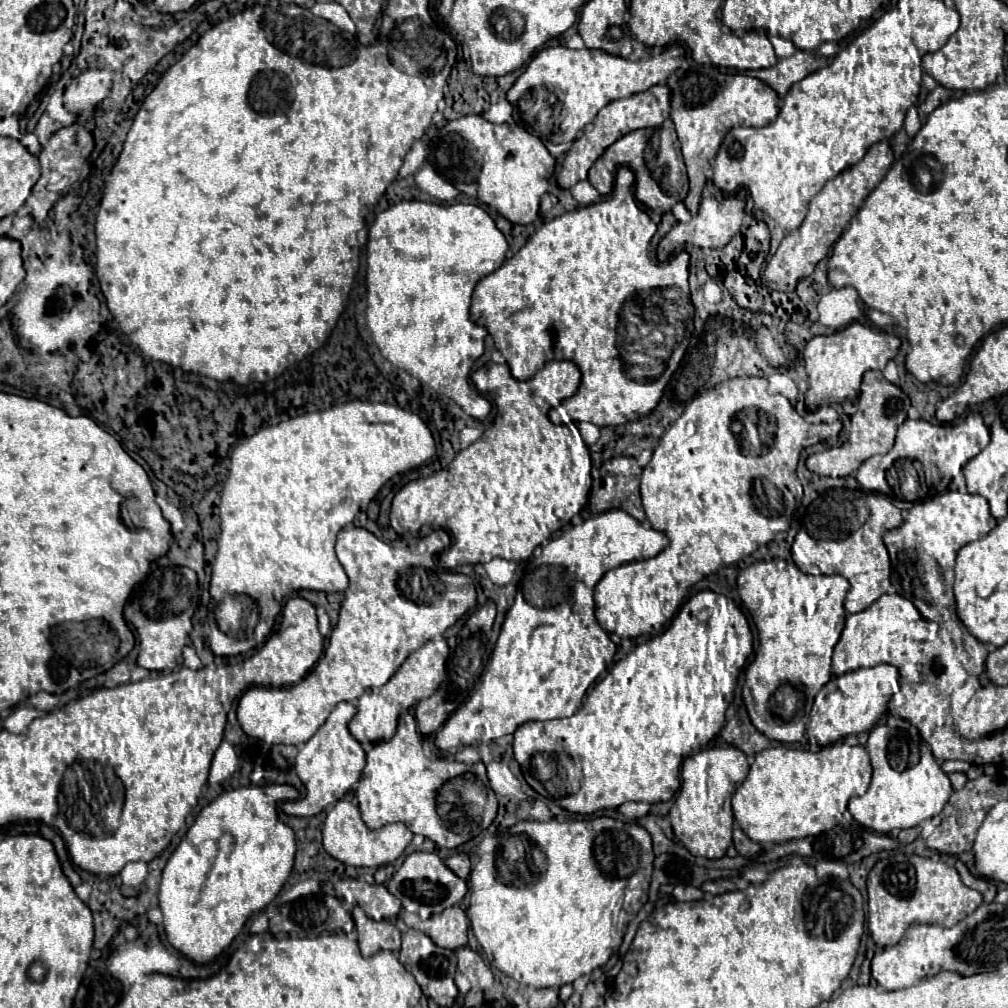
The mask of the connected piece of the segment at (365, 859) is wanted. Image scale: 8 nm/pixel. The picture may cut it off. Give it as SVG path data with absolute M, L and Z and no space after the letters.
M338 801L326 815L326 821L322 825L322 845L326 853L330 853L336 861L352 865L352 867L382 867L386 863L396 861L404 849L412 841L412 833L402 823L390 823L380 827L378 831L368 829L362 819L358 807L354 807L348 801Z

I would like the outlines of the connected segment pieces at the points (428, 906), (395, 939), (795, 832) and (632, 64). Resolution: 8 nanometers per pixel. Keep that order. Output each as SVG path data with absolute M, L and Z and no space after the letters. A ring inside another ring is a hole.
M414 851L404 859L404 863L396 869L396 873L390 879L388 891L396 895L402 901L404 911L418 913L420 917L428 917L434 913L442 913L444 909L458 905L466 897L466 881L456 877L434 853Z
M354 907L352 917L358 931L358 947L364 957L370 957L372 953L378 953L382 949L394 953L400 949L400 931L396 929L396 925L392 925L390 921L374 921L360 907Z
M826 745L820 751L792 749L792 747L770 747L756 755L750 765L748 777L732 795L732 810L735 824L756 843L786 843L794 839L804 839L820 835L834 829L852 797L864 795L872 779L870 757L862 745Z
M562 45L546 47L532 57L524 73L506 93L512 105L512 119L520 129L532 135L538 133L542 141L570 143L584 125L596 119L604 105L666 83L672 71L680 67L680 57L662 57L664 50L655 47L649 58L631 61L590 49L572 51Z

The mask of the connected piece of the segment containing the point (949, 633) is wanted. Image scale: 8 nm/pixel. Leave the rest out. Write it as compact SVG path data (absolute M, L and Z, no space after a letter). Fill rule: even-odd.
M946 491L934 499L918 502L920 503L914 503L910 511L906 511L904 523L900 527L884 533L884 545L890 553L892 563L892 587L896 593L912 601L924 619L940 625L940 639L954 645L956 657L968 673L964 685L950 697L952 719L958 723L960 713L972 695L980 689L980 677L986 671L988 651L964 629L962 621L956 615L956 601L952 595L952 565L956 561L956 553L970 541L976 541L994 529L996 521L988 513L988 501L972 493ZM920 585L924 591L920 591Z

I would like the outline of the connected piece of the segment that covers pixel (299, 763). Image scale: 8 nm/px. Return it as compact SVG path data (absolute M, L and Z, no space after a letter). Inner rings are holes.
M338 703L330 711L326 723L304 745L300 745L296 757L296 771L304 783L306 792L298 801L286 801L282 805L284 813L298 817L314 817L320 811L324 811L328 805L334 805L338 799L342 799L360 779L362 769L366 765L366 753L348 731L348 723L354 715L356 715L356 707L352 703Z

